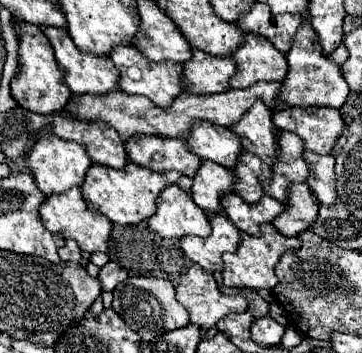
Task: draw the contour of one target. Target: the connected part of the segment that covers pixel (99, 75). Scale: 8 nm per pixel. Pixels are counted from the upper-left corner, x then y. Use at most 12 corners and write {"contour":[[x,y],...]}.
{"contour":[[64,28],[42,32],[72,94],[118,88],[108,56],[78,50]]}

